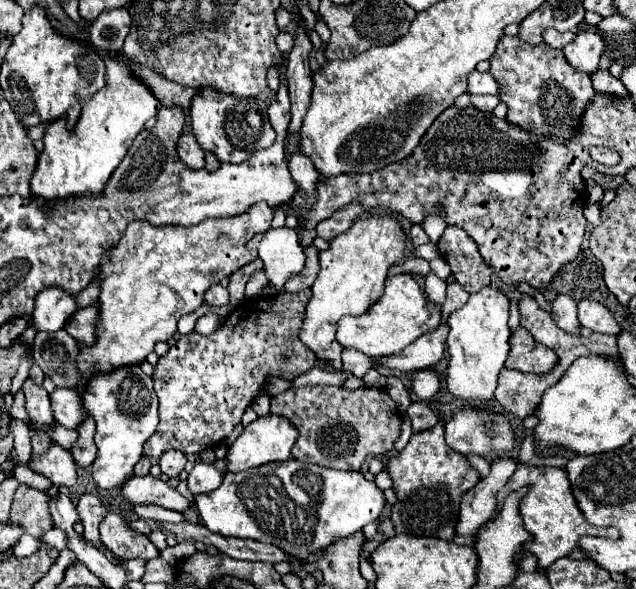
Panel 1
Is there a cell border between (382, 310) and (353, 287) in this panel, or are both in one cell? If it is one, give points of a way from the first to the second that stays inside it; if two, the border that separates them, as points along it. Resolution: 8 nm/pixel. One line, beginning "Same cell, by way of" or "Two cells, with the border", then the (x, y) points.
Two cells, with the border (345, 349), (336, 338), (337, 323), (343, 317), (364, 315), (376, 304), (383, 296), (387, 277)

